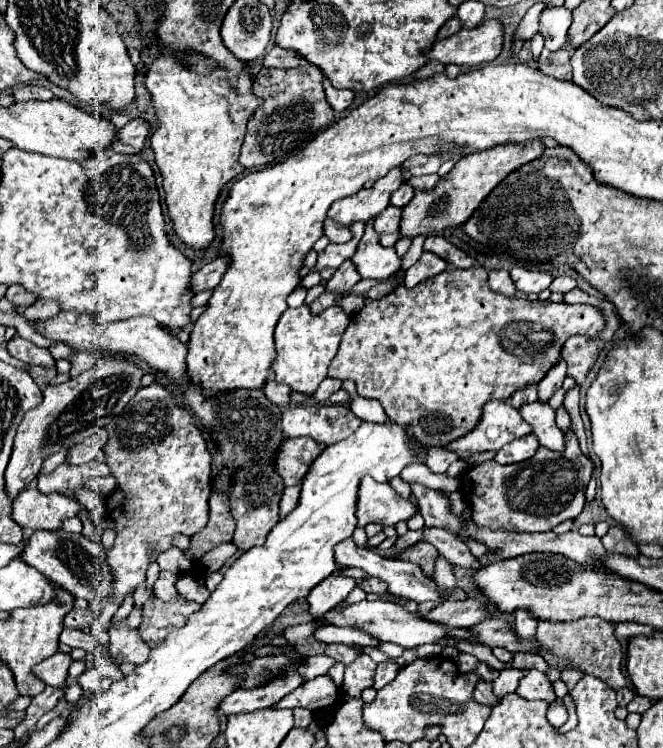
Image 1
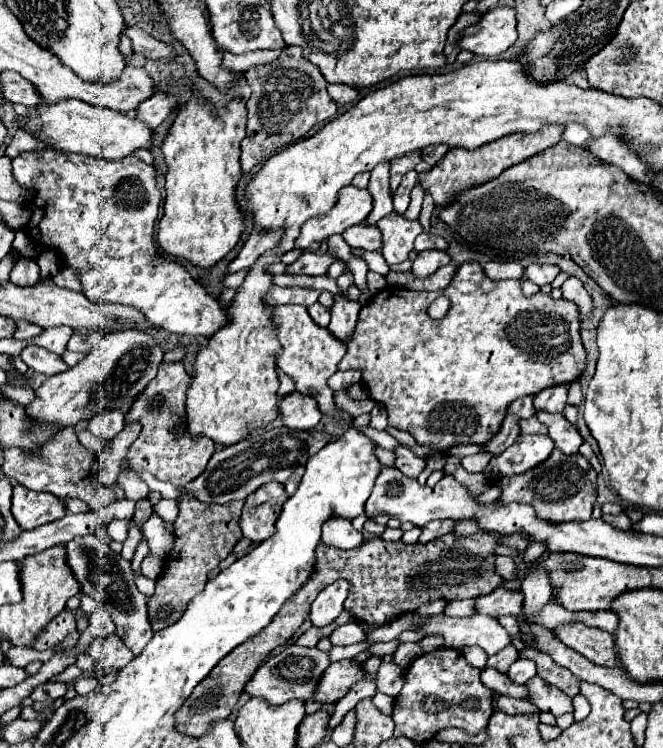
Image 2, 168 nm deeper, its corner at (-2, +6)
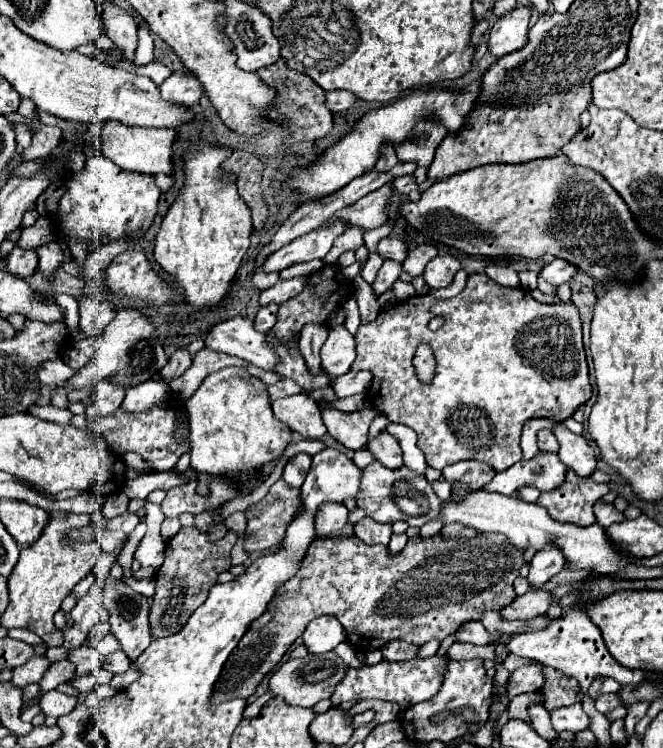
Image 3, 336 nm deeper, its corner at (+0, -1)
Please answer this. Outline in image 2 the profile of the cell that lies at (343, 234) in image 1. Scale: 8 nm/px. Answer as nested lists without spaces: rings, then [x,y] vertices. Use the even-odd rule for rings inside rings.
[[[350,226],[348,230],[344,230],[342,236],[352,248],[362,248],[370,252],[382,248],[382,232],[374,226]]]

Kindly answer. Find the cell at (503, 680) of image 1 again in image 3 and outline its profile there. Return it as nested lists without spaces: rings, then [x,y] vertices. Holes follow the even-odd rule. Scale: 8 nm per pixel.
[[[524,665],[520,669],[516,669],[510,675],[508,681],[508,697],[516,697],[522,693],[532,693],[538,691],[544,683],[544,675],[540,671],[538,665]]]

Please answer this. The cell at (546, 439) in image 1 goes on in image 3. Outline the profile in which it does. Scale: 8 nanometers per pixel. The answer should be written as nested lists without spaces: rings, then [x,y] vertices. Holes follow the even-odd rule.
[[[558,423],[552,433],[560,443],[560,461],[566,467],[574,469],[580,477],[588,477],[596,469],[596,455],[594,449],[586,443],[586,439],[582,435],[574,435],[572,431],[568,431],[564,423]]]

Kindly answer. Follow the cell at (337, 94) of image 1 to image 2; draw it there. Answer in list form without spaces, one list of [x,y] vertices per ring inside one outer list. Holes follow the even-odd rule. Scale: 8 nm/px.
[[[328,84],[328,94],[332,96],[332,100],[338,106],[342,106],[342,104],[348,104],[348,102],[356,100],[358,90],[352,88],[352,86],[346,86],[346,84]]]

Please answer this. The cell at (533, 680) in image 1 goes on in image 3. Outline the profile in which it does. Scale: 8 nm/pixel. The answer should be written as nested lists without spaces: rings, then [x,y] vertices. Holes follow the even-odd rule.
[[[574,703],[574,705],[568,705],[568,707],[558,707],[550,713],[550,721],[552,721],[552,727],[554,731],[582,731],[588,727],[588,715],[582,711],[582,705],[580,703]]]

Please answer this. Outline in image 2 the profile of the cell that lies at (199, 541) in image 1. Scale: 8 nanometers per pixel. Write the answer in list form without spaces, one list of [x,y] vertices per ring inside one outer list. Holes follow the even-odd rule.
[[[182,500],[180,514],[174,522],[174,548],[166,554],[162,574],[156,582],[156,592],[148,602],[148,616],[152,630],[158,632],[174,622],[186,610],[188,602],[204,590],[208,572],[214,570],[242,538],[240,512],[244,500],[232,500],[228,504],[204,504],[198,500]]]

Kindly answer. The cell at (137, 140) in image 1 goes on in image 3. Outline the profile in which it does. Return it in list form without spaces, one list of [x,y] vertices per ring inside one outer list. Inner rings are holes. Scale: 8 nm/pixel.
[[[174,73],[160,85],[160,93],[164,101],[192,109],[202,95],[202,85],[190,73]]]

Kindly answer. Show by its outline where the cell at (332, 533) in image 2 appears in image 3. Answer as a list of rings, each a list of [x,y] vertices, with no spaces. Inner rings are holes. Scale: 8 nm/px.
[[[322,505],[316,515],[318,537],[340,535],[340,529],[348,523],[348,509],[344,505]]]

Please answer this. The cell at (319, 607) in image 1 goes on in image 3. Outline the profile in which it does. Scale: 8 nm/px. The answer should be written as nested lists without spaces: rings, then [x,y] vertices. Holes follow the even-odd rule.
[[[322,615],[306,627],[302,639],[310,653],[324,653],[332,651],[338,643],[346,641],[346,633],[334,615]]]

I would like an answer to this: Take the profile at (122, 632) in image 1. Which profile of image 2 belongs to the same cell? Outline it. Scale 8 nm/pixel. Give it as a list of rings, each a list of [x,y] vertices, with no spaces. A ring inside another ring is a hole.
[[[96,534],[74,538],[66,544],[66,550],[68,564],[76,580],[80,582],[84,594],[90,594],[98,602],[98,606],[112,616],[112,622],[116,624],[116,634],[134,654],[140,654],[144,646],[152,640],[154,632],[148,622],[148,598],[136,588],[130,562],[124,560],[120,554],[112,552],[108,546],[104,546]]]

